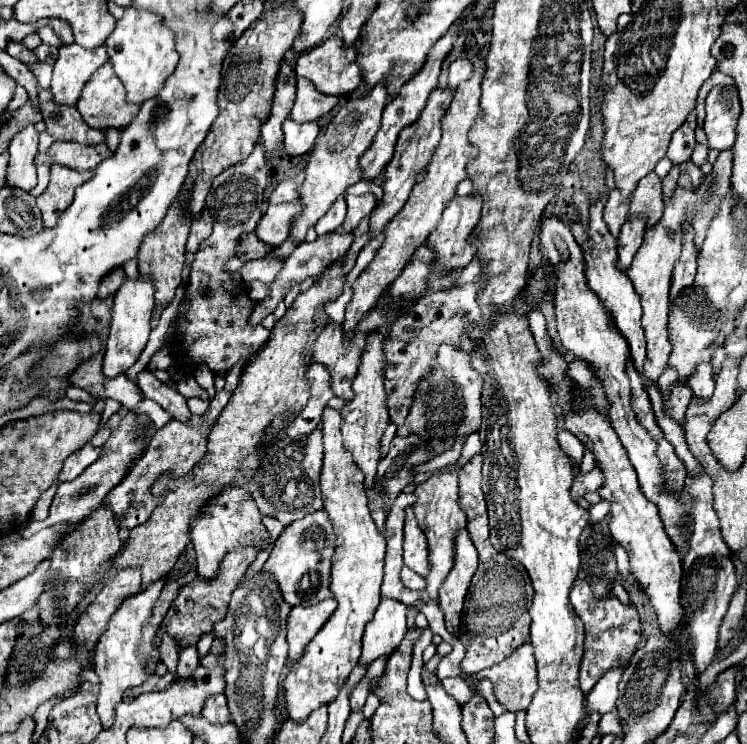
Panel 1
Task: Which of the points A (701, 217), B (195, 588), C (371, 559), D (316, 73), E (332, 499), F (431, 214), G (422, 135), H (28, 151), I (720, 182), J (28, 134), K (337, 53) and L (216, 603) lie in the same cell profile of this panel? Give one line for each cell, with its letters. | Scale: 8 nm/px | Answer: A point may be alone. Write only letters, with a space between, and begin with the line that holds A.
A I
B L
C E
D K
F
G
H J

